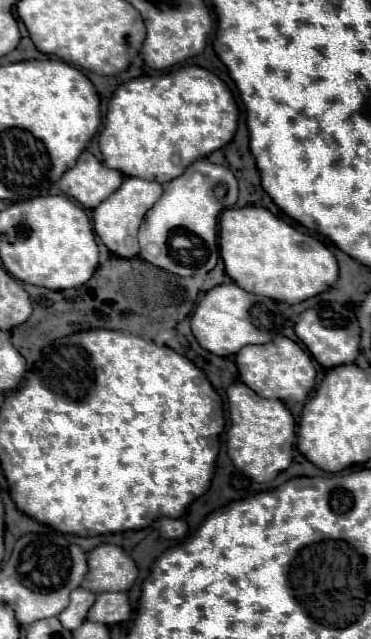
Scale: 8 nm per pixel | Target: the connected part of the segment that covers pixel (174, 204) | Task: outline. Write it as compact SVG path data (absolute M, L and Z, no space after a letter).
M208 159L194 161L194 165L190 165L190 169L182 173L182 177L176 177L174 181L164 185L164 193L160 201L144 215L144 221L138 233L140 257L176 275L182 275L182 277L194 275L196 271L194 267L179 264L172 259L168 246L170 231L177 228L192 231L192 234L202 239L206 247L211 249L210 251L215 251L218 248L216 226L218 215L236 203L238 191L238 181L228 167L214 165Z

